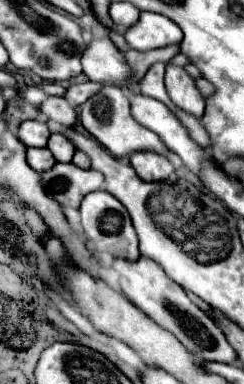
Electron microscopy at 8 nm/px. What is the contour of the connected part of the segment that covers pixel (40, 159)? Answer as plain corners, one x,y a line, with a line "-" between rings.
45,147
43,149
27,149
27,163
37,173
43,173
43,171
47,171
47,169
53,167
55,159
53,159
53,155

